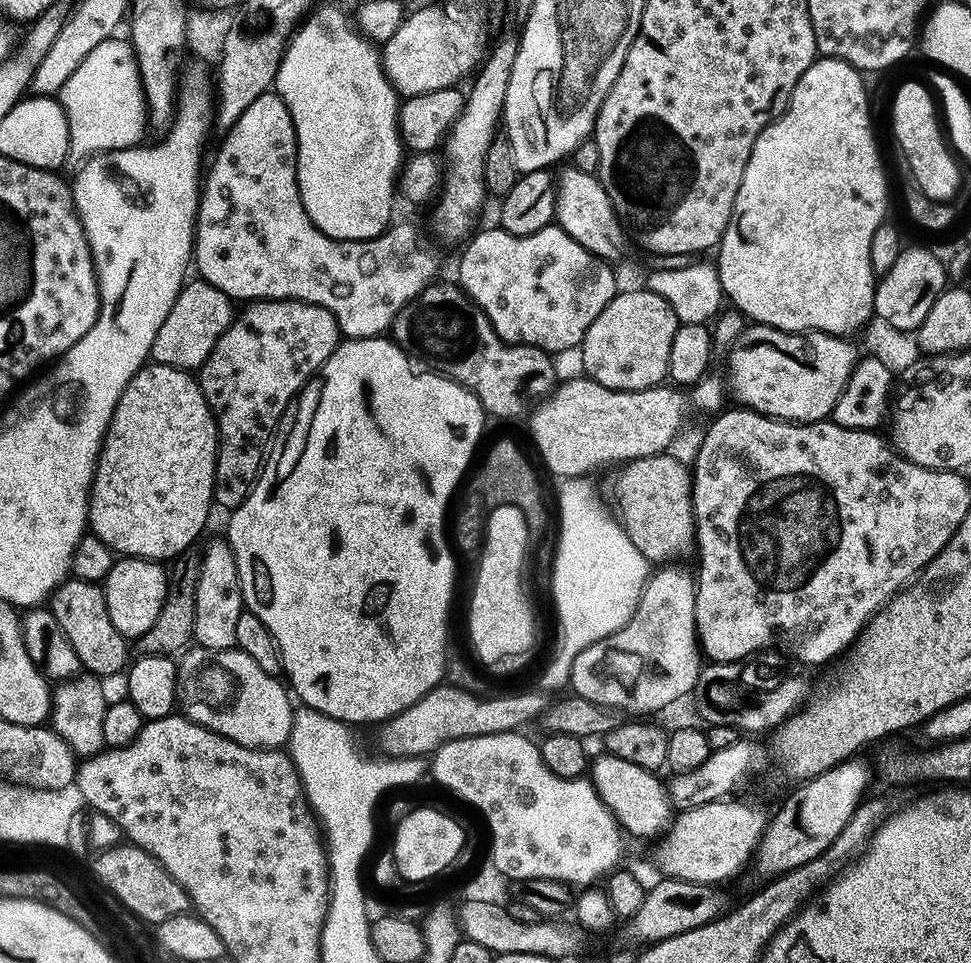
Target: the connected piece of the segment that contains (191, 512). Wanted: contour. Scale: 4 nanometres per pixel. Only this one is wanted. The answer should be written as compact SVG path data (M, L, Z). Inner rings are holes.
M155 362L145 363L144 367L139 368L134 374L134 378L130 378L130 382L126 386L126 390L122 390L122 398L118 398L116 403L116 409L112 415L112 421L108 427L108 433L104 435L104 445L100 447L100 457L96 459L96 472L92 476L92 492L88 496L88 523L87 527L92 531L98 538L102 538L102 542L106 542L106 546L110 546L112 551L119 554L121 557L126 556L137 556L143 560L155 560L157 562L168 562L173 558L180 556L181 553L187 553L192 543L200 536L200 531L208 524L208 511L214 508L214 497L212 494L212 488L216 484L216 453L218 451L218 433L216 430L216 420L212 417L212 411L210 406L206 402L206 398L202 394L200 389L200 381L191 371L183 368L175 368L174 366L166 366L165 364L157 364Z

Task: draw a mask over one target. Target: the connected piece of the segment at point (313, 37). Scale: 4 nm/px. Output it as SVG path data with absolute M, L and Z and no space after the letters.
M336 4L313 7L288 41L274 91L294 122L296 181L310 222L335 240L372 240L393 223L392 207L398 201L398 177L406 148L400 135L402 104L384 72L381 53L353 24L353 17Z

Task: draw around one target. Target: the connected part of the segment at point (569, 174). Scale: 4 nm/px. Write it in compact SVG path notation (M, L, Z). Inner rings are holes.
M568 166L564 173L559 173L555 223L566 234L570 234L574 242L578 242L585 250L602 260L617 262L616 260L622 259L628 252L629 233L621 224L603 184L591 172Z

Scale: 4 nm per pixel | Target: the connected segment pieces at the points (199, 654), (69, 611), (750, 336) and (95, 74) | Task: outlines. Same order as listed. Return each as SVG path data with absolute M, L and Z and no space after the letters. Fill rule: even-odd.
M192 646L178 660L178 704L183 715L187 716L189 720L193 720L195 724L206 726L210 730L238 742L243 748L276 750L287 745L288 735L292 729L294 704L290 699L289 689L283 683L280 685L280 682L277 677L266 674L266 670L262 670L262 666L258 666L258 662L254 662L254 658L250 658L250 654L241 652L237 647L224 651L212 651Z
M70 578L63 582L52 594L50 607L62 630L66 631L75 653L79 656L81 667L91 675L102 677L121 672L128 662L126 658L127 639L118 634L114 624L110 622L109 611L106 610L104 589L100 584L82 582Z
M753 323L745 327L728 356L726 384L736 395L735 403L747 411L786 420L789 424L814 424L831 417L834 406L854 370L858 353L851 339L831 336L829 332L783 332L768 324Z
M113 38L98 42L90 54L66 78L66 86L58 94L58 99L68 119L68 160L83 162L98 152L117 152L120 148L135 148L141 143L146 129L146 105L144 91L140 85L140 71L136 65L136 54L127 39Z

